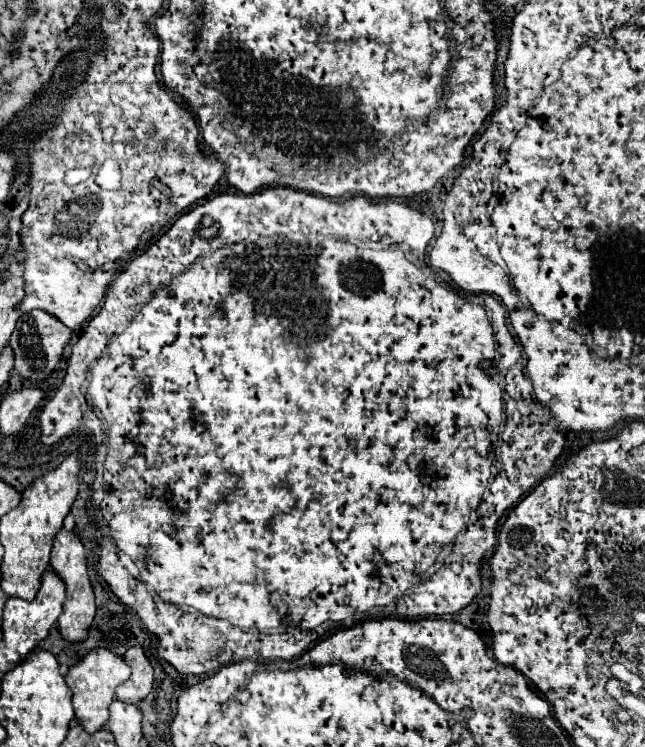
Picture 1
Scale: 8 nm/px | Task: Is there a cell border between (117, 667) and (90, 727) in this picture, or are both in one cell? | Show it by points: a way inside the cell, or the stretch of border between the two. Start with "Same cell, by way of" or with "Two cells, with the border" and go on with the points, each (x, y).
Same cell, by way of (92, 708)

